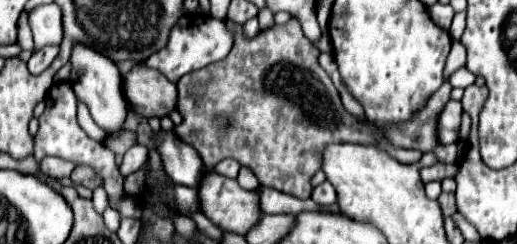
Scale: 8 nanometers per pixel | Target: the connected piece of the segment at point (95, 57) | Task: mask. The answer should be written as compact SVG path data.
M76 45L72 51L72 75L70 75L70 85L80 101L84 101L90 109L92 119L108 133L108 135L118 135L124 129L124 121L128 115L128 103L122 91L122 75L116 67L114 61L106 59L102 53Z

